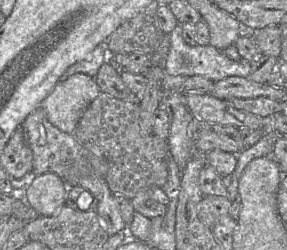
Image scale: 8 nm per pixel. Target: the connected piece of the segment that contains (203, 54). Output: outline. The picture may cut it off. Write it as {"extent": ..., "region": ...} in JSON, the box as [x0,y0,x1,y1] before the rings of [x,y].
{"extent":[163,25,251,83],"region":[[[181,25],[168,36],[170,49],[163,69],[169,75],[187,78],[201,75],[215,83],[231,76],[246,78],[250,74],[251,63],[245,59],[233,61],[211,45],[188,45],[182,37]]]}

